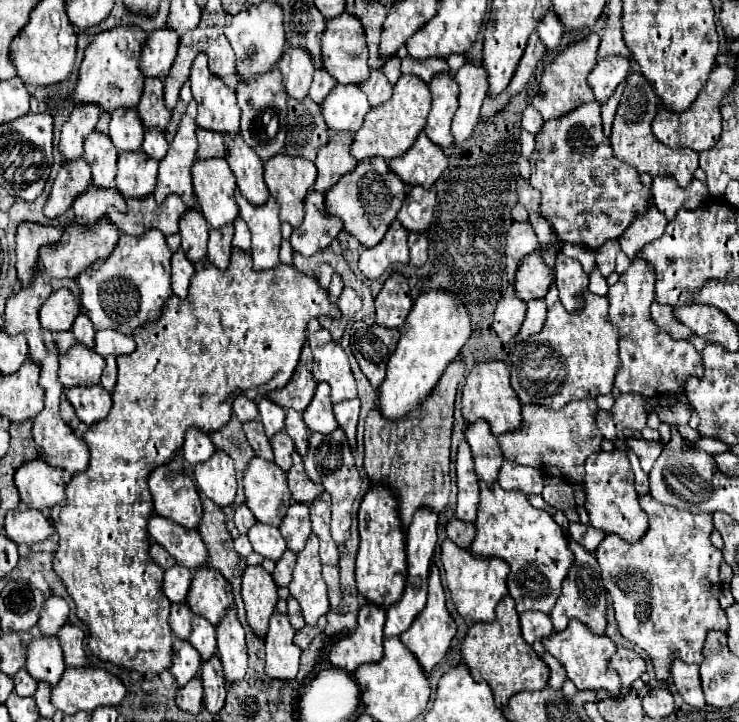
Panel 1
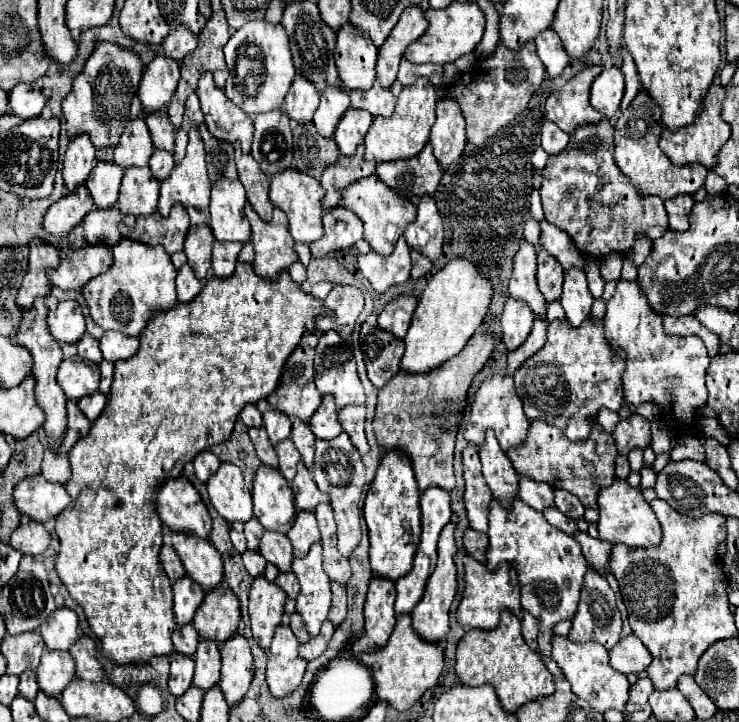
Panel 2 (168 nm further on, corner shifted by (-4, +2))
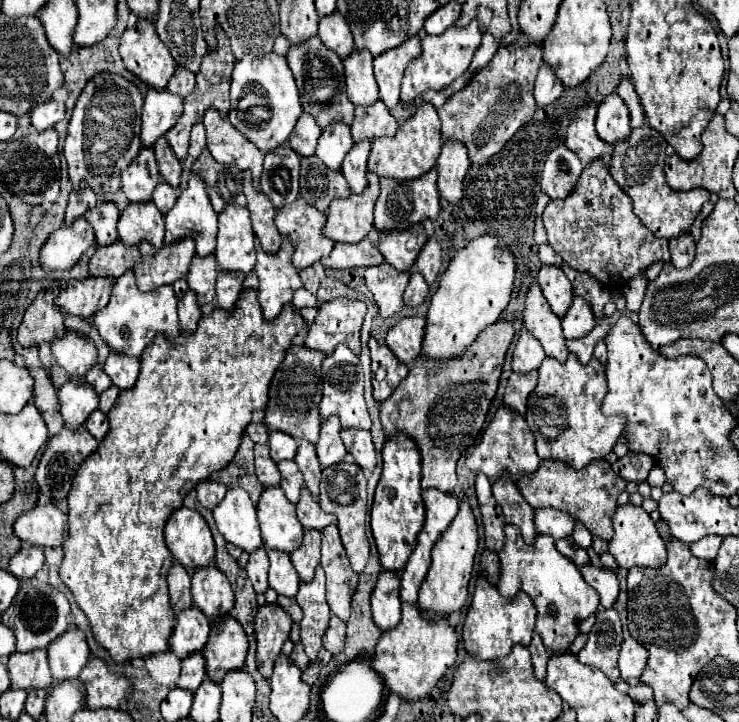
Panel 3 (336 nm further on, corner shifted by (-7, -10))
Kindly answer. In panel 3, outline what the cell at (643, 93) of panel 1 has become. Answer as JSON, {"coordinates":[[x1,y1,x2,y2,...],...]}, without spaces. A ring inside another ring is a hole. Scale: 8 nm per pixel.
{"coordinates":[[641,126,631,132,629,140,615,144,615,152,611,158,611,176,617,180,621,190,631,198,633,212,643,222,643,226,655,234,657,238,679,238,687,234,701,212,701,206,709,200,707,190,689,190,689,192,673,192,665,180,665,154,667,142,665,138,649,126]]}

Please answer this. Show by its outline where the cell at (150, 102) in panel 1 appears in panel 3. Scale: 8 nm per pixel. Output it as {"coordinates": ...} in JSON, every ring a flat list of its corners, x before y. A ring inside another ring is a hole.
{"coordinates":[[161,136,161,140,157,140,155,148,155,158,157,158,157,166,159,166,159,172,163,176,163,182,167,182,169,186,173,188,179,188,179,182,181,182,181,162,173,156,167,140]]}

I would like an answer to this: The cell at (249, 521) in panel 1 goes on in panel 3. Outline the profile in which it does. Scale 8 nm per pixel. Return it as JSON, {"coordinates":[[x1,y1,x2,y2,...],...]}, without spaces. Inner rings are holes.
{"coordinates":[[259,548,257,552,253,552,253,556,247,562,247,576,253,584,253,590,257,594,265,594,269,584,267,584,267,570,269,570,269,560,267,560,267,550]]}

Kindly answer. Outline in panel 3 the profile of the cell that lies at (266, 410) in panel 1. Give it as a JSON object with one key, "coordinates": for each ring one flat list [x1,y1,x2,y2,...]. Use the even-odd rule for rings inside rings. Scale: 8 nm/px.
{"coordinates":[[269,432,269,448,271,448,271,458,275,462,293,460,299,442,295,438,289,438,285,432]]}

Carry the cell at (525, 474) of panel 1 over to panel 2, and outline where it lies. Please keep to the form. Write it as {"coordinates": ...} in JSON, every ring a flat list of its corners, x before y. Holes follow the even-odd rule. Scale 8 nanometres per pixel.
{"coordinates":[[520,476,520,490,518,498,524,500,528,506,536,510,544,510,548,506,554,506,554,488,546,482,536,482,526,476]]}

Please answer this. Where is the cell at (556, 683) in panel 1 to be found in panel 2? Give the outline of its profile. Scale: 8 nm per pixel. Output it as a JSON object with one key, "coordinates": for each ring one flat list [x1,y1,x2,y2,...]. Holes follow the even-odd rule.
{"coordinates":[[516,498,510,508,502,508,496,500,490,502,488,540,486,568,494,570,500,562,510,562,514,566,522,588,522,608,540,620,538,652,552,658,552,626,574,616,582,578,588,568,580,544,570,534,554,528,542,512,530,508,520,498]]}

